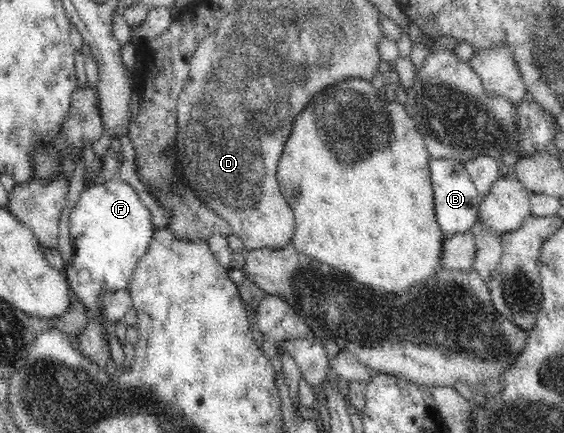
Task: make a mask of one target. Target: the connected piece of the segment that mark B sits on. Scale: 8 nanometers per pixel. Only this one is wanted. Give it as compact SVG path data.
M436 159L429 161L432 188L435 193L435 212L444 236L452 236L471 230L479 219L479 207L485 196L480 195L471 175L463 162L457 159Z

